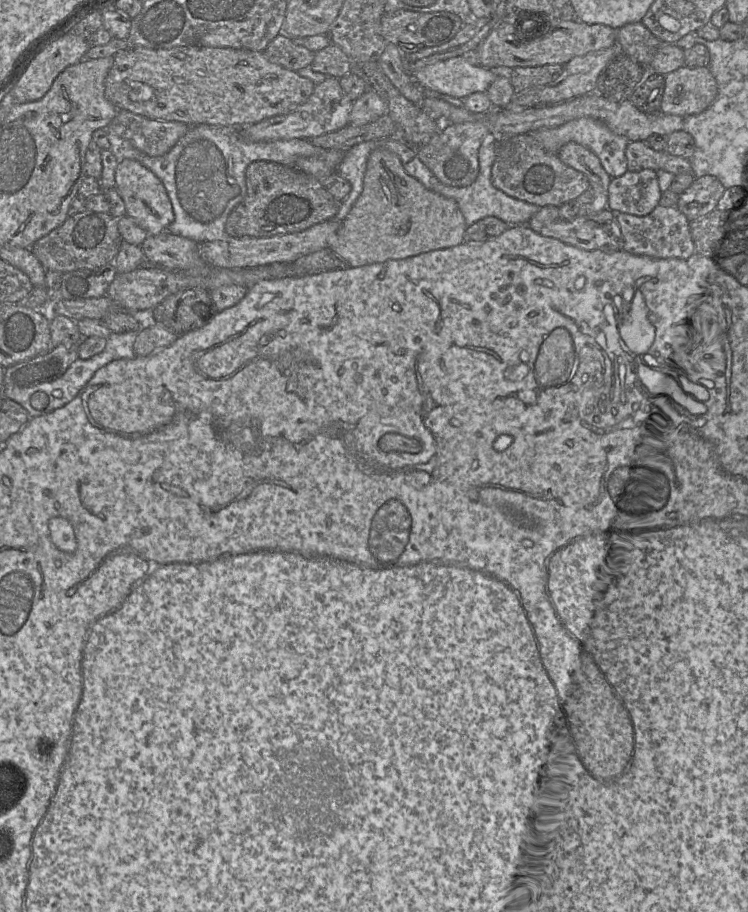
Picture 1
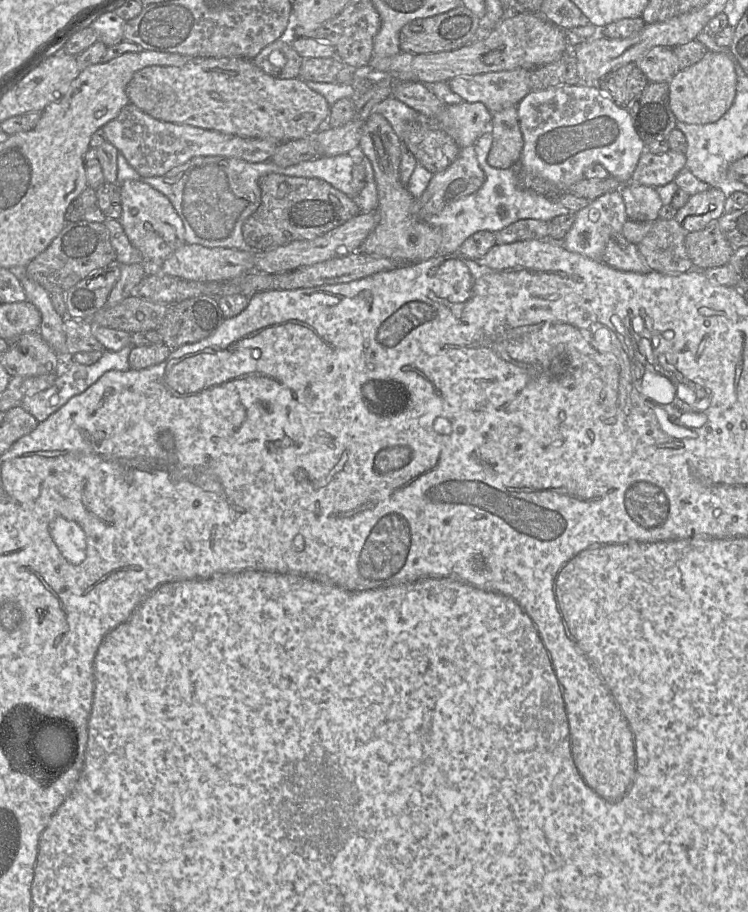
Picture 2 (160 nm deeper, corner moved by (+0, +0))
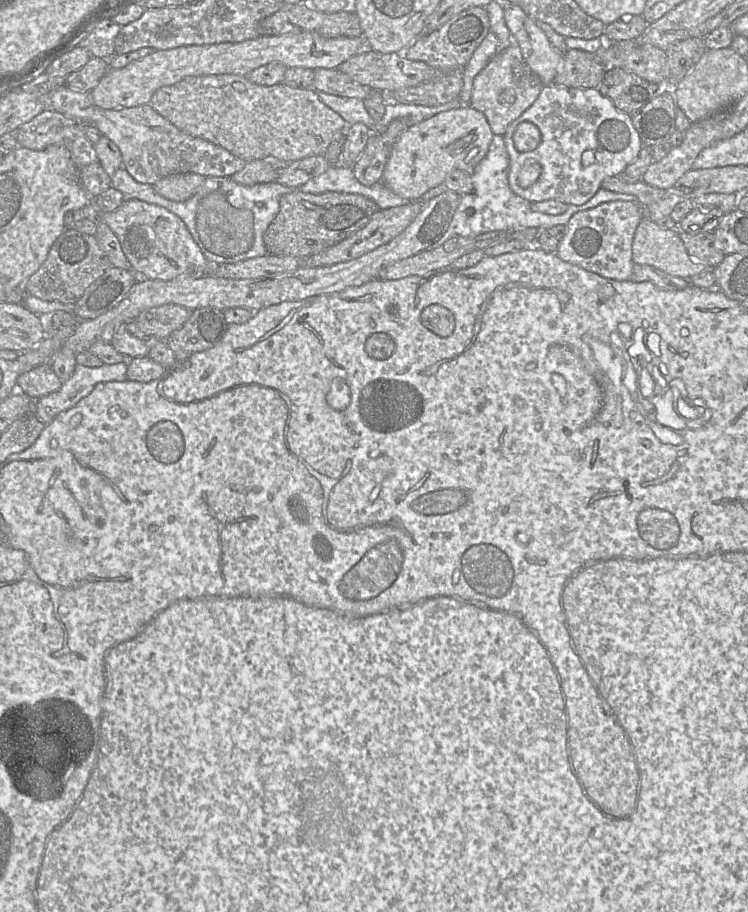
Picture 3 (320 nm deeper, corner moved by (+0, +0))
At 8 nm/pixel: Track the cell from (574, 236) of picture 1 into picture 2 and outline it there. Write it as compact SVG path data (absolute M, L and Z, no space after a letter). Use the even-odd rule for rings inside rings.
M622 233L608 241L600 260L621 271L642 274L653 271L639 253L637 245L629 242Z

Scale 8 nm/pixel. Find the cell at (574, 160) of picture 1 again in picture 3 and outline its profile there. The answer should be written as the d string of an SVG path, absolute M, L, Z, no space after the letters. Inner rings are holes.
M609 176L609 177L604 178L601 183L601 188L609 190L609 191L618 192L618 193L631 194L635 197L635 200L632 200L632 201L621 201L621 200L608 201L608 202L601 203L598 206L590 208L588 210L583 210L583 211L579 211L579 212L575 213L567 223L567 232L566 232L565 236L563 237L562 241L560 242L560 244L558 245L556 254L558 255L559 258L561 258L562 260L564 260L566 262L570 262L572 264L580 266L581 268L583 268L585 270L596 273L605 278L614 279L614 280L629 280L631 278L631 275L633 272L633 265L634 265L634 262L632 261L633 237L634 237L634 233L635 233L635 230L636 230L638 224L645 217L644 208L655 203L656 201L662 199L667 194L667 192L672 191L672 190L665 190L662 188L657 188L657 187L649 185L643 181L629 183L629 182L626 182L623 179L621 179L619 176Z

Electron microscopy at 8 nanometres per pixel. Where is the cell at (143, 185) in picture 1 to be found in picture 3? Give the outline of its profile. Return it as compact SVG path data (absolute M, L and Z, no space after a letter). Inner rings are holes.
M95 198L90 199L91 204L102 216L102 220L117 236L122 250L130 262L134 272L142 273L147 280L169 281L179 277L199 278L210 274L210 262L202 253L200 247L193 239L185 223L177 215L166 208L150 204L138 199L124 200L115 212L104 212Z

